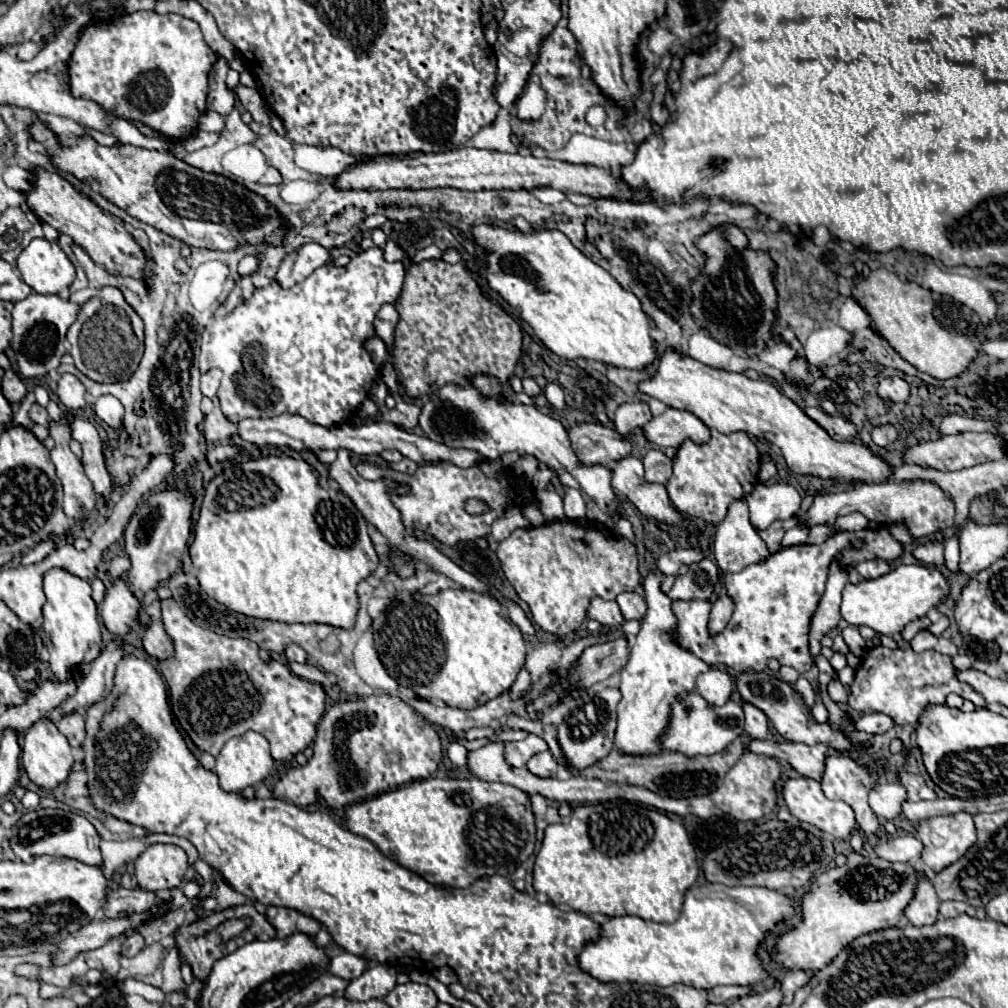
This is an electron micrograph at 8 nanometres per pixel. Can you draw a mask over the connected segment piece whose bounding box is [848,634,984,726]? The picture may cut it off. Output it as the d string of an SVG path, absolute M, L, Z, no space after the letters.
M894 634L894 640L904 650L888 650L884 646L870 648L860 668L856 670L856 678L850 684L850 692L848 692L848 704L856 712L862 714L884 712L892 716L898 726L904 726L904 724L916 724L920 718L920 710L924 710L924 706L928 706L932 698L944 702L944 698L950 692L962 696L964 700L974 702L976 708L984 706L984 698L976 690L972 690L972 686L962 684L954 678L954 666L948 656L934 650L916 654L912 652L910 644L906 644L900 638L900 634Z

